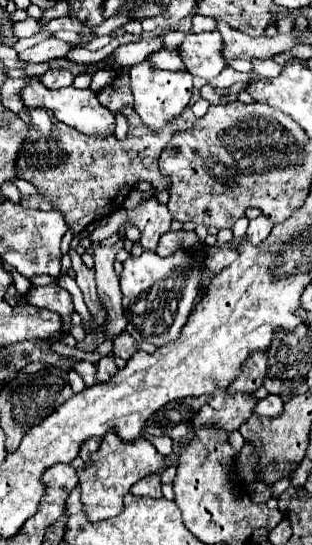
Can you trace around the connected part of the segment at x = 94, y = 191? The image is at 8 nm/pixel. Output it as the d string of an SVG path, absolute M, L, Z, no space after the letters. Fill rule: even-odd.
M115 79L103 91L97 93L101 105L107 105L111 111L119 111L129 121L127 139L119 143L115 137L109 139L93 139L73 131L73 127L65 127L57 123L53 115L47 111L37 109L23 109L21 119L29 125L29 139L21 149L21 159L17 159L17 173L19 179L25 179L39 187L43 195L57 207L71 229L77 235L83 227L93 221L99 221L115 209L123 207L125 197L139 181L147 181L153 187L163 187L165 181L159 175L159 155L166 147L169 139L178 131L177 122L171 123L163 129L153 131L137 119L133 111L133 95L130 89L130 79Z

